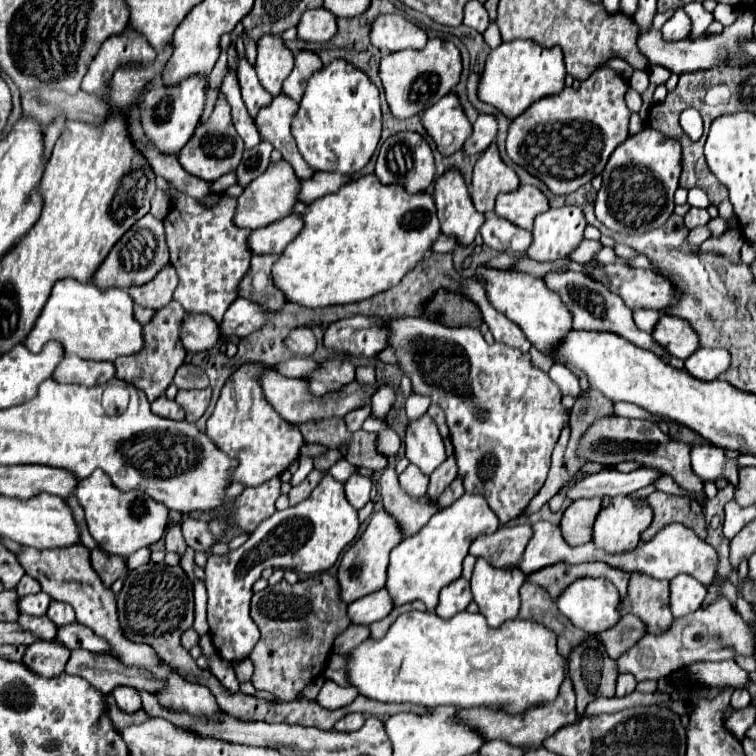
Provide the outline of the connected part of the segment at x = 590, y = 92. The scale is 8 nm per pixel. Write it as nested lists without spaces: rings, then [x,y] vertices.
[[[596,70],[580,82],[580,88],[564,88],[560,94],[534,102],[508,130],[506,152],[554,194],[572,194],[600,174],[618,144],[628,138],[630,110],[624,102],[628,82],[614,70]]]

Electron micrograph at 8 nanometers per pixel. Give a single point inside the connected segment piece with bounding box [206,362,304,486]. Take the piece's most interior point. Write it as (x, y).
(243, 426)

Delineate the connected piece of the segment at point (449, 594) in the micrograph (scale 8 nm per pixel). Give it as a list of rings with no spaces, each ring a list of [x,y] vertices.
[[[458,578],[458,580],[450,582],[446,588],[442,588],[440,604],[436,606],[436,614],[442,618],[452,618],[458,612],[466,610],[470,600],[472,600],[470,582],[464,578]]]

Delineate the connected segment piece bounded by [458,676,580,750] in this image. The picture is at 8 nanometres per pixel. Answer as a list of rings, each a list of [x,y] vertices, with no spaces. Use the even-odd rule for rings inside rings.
[[[566,676],[560,694],[554,702],[550,704],[540,704],[538,708],[530,708],[530,712],[522,712],[516,716],[504,714],[504,712],[496,712],[496,710],[488,710],[488,708],[470,708],[470,710],[460,710],[458,712],[458,720],[462,720],[462,724],[470,724],[472,728],[478,728],[484,736],[484,740],[504,740],[512,746],[530,750],[530,748],[540,748],[544,738],[552,736],[558,728],[574,724],[580,718],[576,704],[574,704],[574,690],[572,690],[572,682]]]

